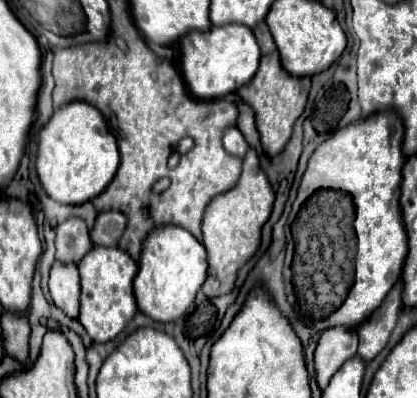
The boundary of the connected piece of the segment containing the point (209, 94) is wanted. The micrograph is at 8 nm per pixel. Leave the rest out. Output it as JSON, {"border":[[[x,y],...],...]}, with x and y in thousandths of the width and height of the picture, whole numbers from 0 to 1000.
{"border":[[[508,65],[494,85],[446,85],[436,95],[436,186],[456,231],[484,251],[537,246],[604,201],[619,176],[624,121],[590,65]]]}

